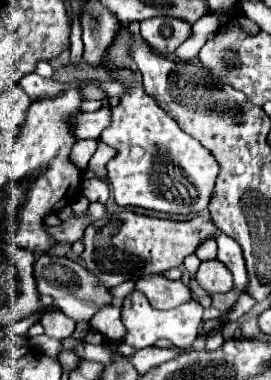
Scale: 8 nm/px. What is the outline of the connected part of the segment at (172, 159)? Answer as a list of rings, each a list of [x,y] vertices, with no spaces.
[[[113,67],[111,79],[125,87],[119,105],[111,107],[111,123],[101,133],[101,139],[117,151],[107,163],[115,203],[121,207],[133,205],[179,215],[205,211],[219,173],[217,161],[213,161],[211,153],[207,153],[199,141],[183,133],[175,119],[143,91],[143,85],[133,79],[133,69]]]

